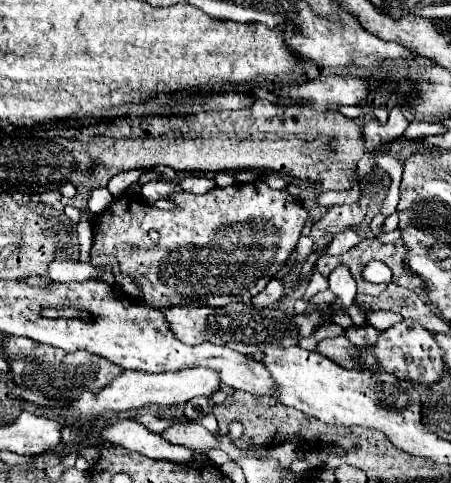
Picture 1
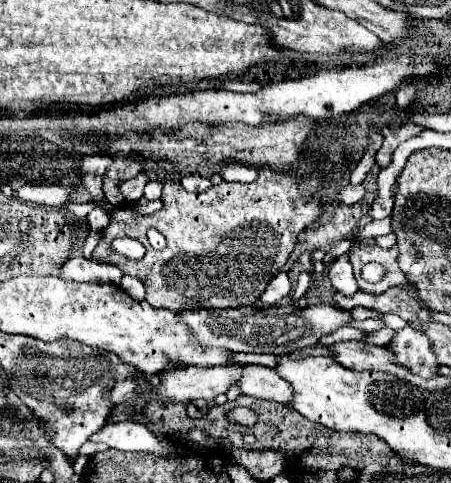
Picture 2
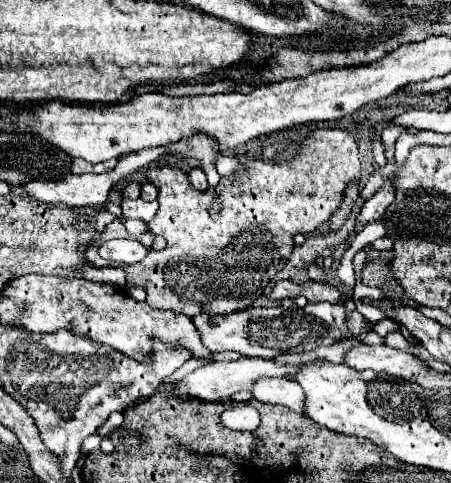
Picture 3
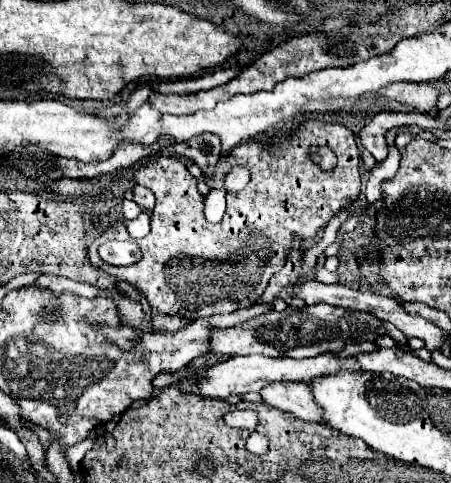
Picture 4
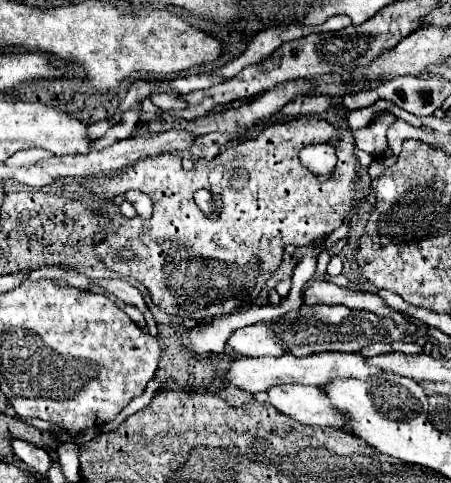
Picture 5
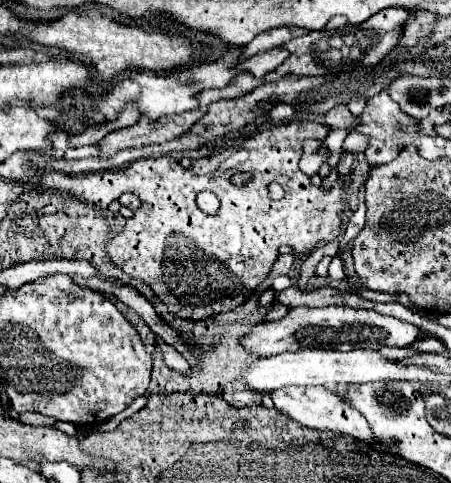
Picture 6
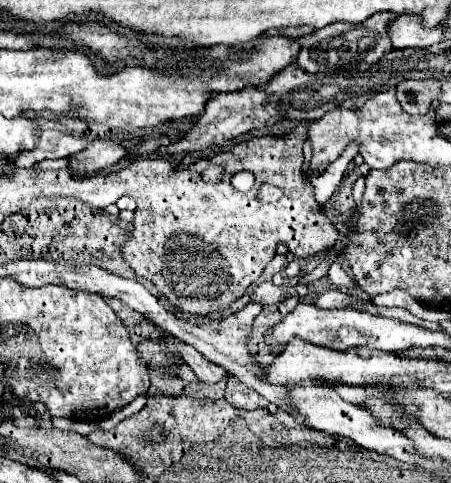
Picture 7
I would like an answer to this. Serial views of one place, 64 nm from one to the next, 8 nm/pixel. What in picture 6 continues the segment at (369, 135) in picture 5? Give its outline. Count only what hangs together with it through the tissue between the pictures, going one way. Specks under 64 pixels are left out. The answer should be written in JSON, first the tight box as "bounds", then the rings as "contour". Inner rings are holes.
{"bounds":[340,132,368,154],"contour":[[[350,132],[344,140],[344,146],[340,152],[350,152],[350,154],[358,154],[358,152],[364,152],[364,148],[368,146],[368,140],[364,140],[364,136],[360,136],[358,132]]]}

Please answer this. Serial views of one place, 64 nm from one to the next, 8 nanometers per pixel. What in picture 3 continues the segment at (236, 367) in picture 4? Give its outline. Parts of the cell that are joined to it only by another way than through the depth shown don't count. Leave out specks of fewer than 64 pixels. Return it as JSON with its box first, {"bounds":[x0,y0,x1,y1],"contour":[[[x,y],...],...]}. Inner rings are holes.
{"bounds":[172,358,302,402],"contour":[[[240,358],[236,362],[214,362],[214,364],[206,364],[206,366],[198,368],[190,376],[186,376],[184,382],[174,384],[172,392],[176,392],[178,396],[192,396],[192,398],[198,398],[204,402],[222,400],[222,398],[230,398],[232,394],[236,394],[240,390],[252,388],[260,378],[292,378],[300,372],[300,368],[302,366],[292,366],[292,364],[278,366],[272,360],[264,360],[264,358]]]}

